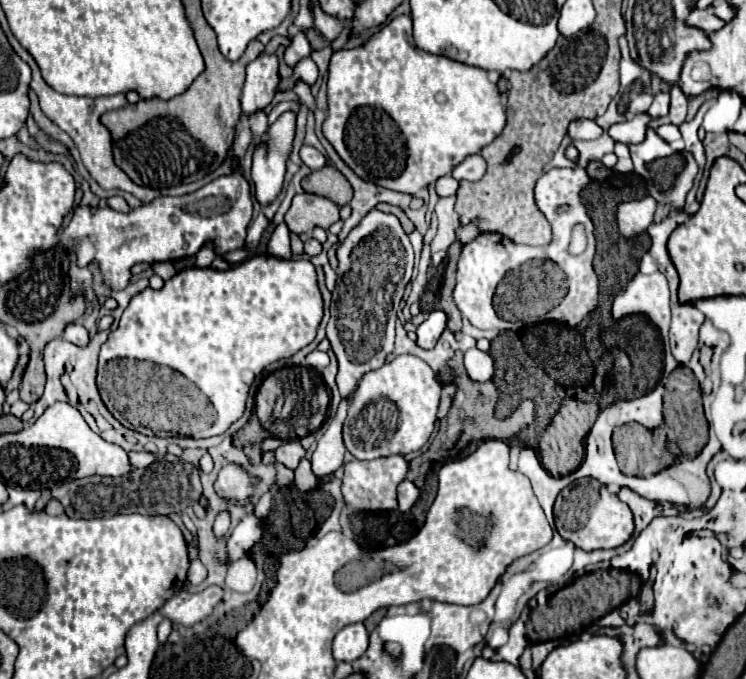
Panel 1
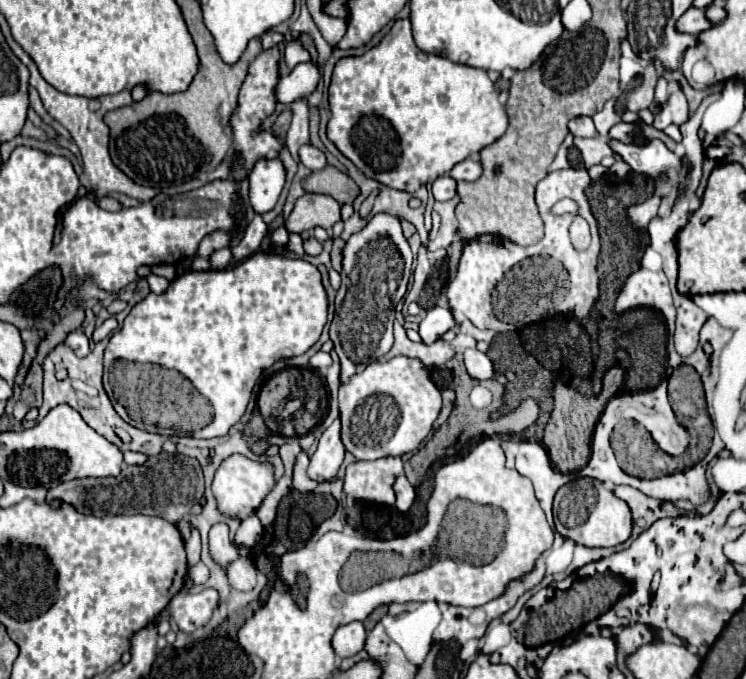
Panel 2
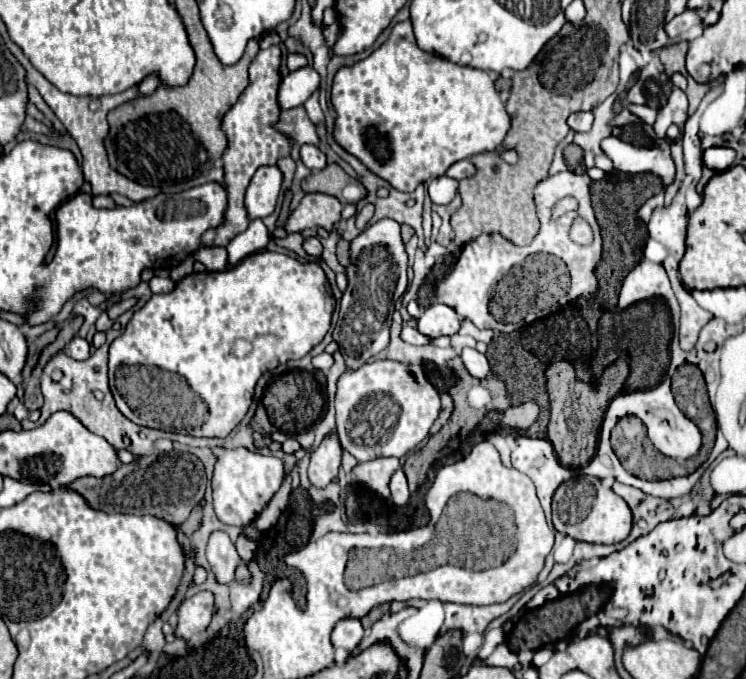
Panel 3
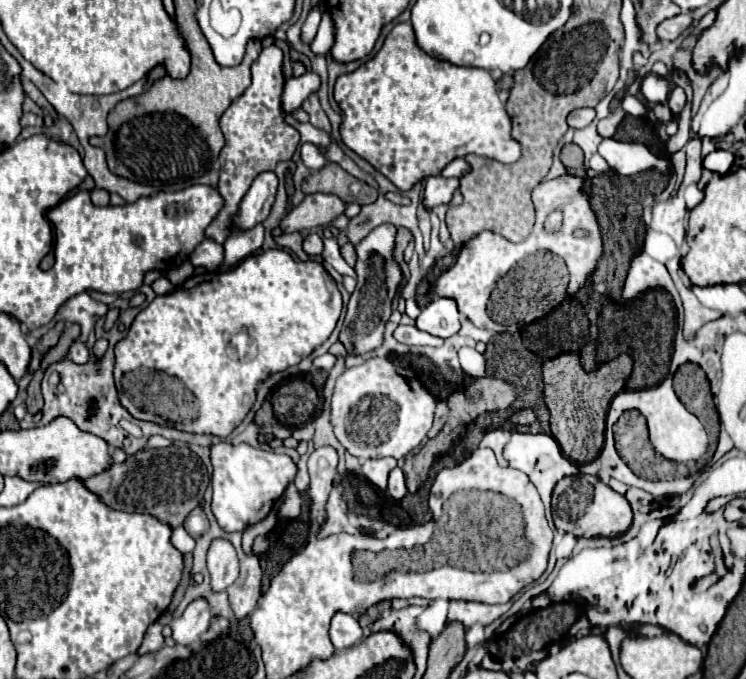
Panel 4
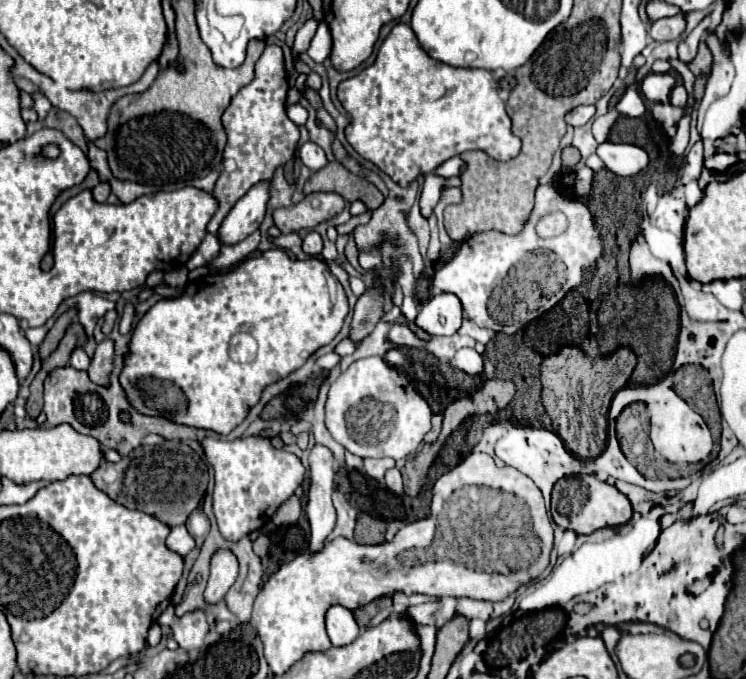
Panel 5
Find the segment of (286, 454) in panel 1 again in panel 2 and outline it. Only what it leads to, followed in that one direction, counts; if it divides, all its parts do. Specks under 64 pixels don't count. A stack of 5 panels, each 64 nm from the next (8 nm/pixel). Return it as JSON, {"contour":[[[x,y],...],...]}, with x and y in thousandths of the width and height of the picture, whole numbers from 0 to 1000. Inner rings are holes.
{"contour":[[[386,645],[386,648],[375,657],[375,672],[378,672],[378,677],[381,677],[381,686],[383,686],[383,689],[389,686],[389,692],[391,692],[394,680],[397,680],[397,672],[399,672],[402,666],[405,666],[405,660],[402,660],[399,648],[397,648],[397,645]]]}

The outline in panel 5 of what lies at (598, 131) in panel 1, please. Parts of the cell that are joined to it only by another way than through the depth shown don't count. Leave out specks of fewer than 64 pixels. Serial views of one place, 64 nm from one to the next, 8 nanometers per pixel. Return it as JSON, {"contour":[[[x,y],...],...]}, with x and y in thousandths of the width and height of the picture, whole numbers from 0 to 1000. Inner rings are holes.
{"contour":[[[794,153],[791,156],[775,156],[767,165],[761,165],[759,180],[764,186],[783,186],[788,177],[796,174],[796,165],[799,165],[799,156],[794,156]]]}

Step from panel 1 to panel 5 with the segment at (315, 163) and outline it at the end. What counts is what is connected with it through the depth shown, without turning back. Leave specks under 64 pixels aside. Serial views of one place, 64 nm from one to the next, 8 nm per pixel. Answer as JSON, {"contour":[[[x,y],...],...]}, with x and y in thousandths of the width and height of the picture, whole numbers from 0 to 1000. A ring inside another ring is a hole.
{"contour":[[[408,209],[402,215],[402,221],[399,221],[399,230],[408,239],[408,244],[413,244],[421,253],[429,250],[429,247],[434,247],[434,242],[440,239],[434,221],[426,212],[421,212],[421,209]]]}

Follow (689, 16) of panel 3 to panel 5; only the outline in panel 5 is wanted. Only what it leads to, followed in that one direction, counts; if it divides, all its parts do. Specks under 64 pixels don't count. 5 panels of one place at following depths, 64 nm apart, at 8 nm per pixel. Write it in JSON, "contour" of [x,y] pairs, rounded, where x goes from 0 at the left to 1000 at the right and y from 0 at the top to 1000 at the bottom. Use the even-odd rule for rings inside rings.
{"contour":[[[909,21],[909,24],[901,24],[901,27],[887,27],[887,29],[879,29],[869,50],[874,59],[879,62],[893,62],[893,59],[903,59],[909,56],[920,41],[920,29],[917,29],[917,21]]]}

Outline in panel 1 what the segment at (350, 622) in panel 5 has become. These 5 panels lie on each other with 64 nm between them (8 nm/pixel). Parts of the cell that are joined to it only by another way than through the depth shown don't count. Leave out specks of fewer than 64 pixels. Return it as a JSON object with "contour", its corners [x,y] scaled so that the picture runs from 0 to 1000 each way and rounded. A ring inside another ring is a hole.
{"contour":[[[469,919],[469,922],[461,922],[450,940],[448,940],[448,948],[445,948],[445,957],[448,957],[448,969],[456,975],[472,975],[477,969],[483,969],[493,954],[493,931],[488,925],[488,919]]]}

